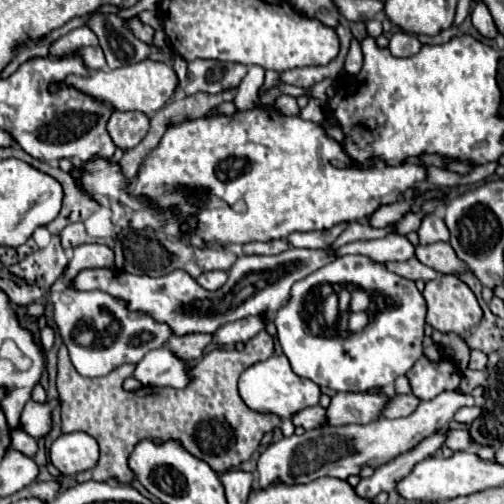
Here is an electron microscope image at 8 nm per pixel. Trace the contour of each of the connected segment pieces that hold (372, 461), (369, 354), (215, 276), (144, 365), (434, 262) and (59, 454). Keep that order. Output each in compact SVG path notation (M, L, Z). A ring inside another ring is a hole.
M443 392L429 402L421 402L417 410L405 418L389 420L379 416L377 420L369 424L323 426L323 428L305 430L301 436L294 434L295 426L290 419L283 420L280 428L287 438L273 442L259 456L259 462L257 462L259 486L265 488L267 484L271 484L271 480L283 480L283 484L309 484L323 476L347 480L349 476L359 474L363 466L379 468L391 462L393 458L397 458L399 454L413 450L427 436L439 430L445 430L461 406L473 406L473 398L463 396L459 392Z
M355 254L341 256L303 280L297 280L291 288L289 302L275 312L273 324L277 326L281 350L289 358L295 374L337 392L367 392L393 384L395 378L403 376L419 360L423 354L425 310L425 298L413 280L389 272L381 262ZM321 284L353 284L367 292L385 294L391 298L391 304L387 304L387 308L377 314L377 320L371 320L359 334L341 334L341 330L335 326L331 328L323 318L321 300L317 298Z
M211 270L211 272L203 272L203 276L197 278L197 282L205 288L205 290L219 290L225 282L227 282L227 272L223 270Z
M165 346L147 352L147 356L143 356L143 360L135 364L133 378L137 378L145 386L171 388L185 388L189 380L185 362L179 360L177 356L171 356L169 348Z
M435 242L427 246L417 246L415 256L429 268L435 268L441 274L459 274L463 272L463 262L455 256L449 242Z
M85 432L61 434L49 448L49 460L61 474L75 476L97 464L99 460L97 440Z

